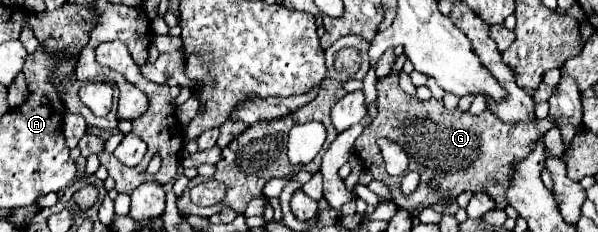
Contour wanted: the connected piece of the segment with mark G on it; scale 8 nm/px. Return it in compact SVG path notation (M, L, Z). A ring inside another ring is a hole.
M390 76L382 84L380 94L380 110L376 122L372 122L368 130L360 134L360 138L356 140L356 152L362 158L364 168L368 168L374 178L386 182L392 192L392 201L404 210L428 208L438 200L438 196L428 188L430 178L438 180L440 194L458 196L464 190L486 192L496 200L498 208L508 206L504 194L508 188L512 164L524 158L532 150L532 144L540 138L540 134L546 134L546 130L554 126L552 118L538 120L536 124L506 124L498 120L490 110L484 110L480 116L472 116L470 112L462 112L460 108L448 112L444 108L444 102L440 100L432 98L428 102L420 102L416 96L404 94L398 86L398 76ZM380 138L392 138L392 142L400 142L410 158L408 170L420 172L420 186L412 194L404 196L400 190L401 180L386 172L384 158L378 148Z

